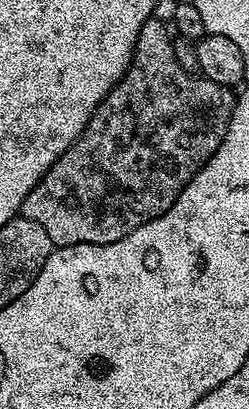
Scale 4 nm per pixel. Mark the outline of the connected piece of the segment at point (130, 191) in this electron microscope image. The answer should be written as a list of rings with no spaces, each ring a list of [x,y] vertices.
[[[151,18],[146,21],[146,25],[142,25],[142,29],[138,33],[138,41],[134,45],[132,60],[126,69],[124,78],[116,83],[112,92],[100,102],[98,109],[90,117],[84,132],[73,141],[70,149],[66,149],[66,153],[62,153],[62,157],[58,157],[58,161],[54,161],[52,168],[42,177],[42,181],[38,181],[38,185],[34,185],[34,189],[30,189],[26,201],[20,206],[20,215],[42,225],[42,229],[46,229],[46,237],[50,237],[50,241],[56,247],[69,247],[79,243],[113,243],[126,237],[126,233],[134,233],[134,229],[162,217],[162,213],[166,213],[166,209],[170,209],[174,205],[174,201],[180,196],[182,189],[186,189],[189,181],[199,173],[202,165],[206,165],[206,161],[210,161],[210,157],[218,149],[218,145],[222,145],[222,137],[226,137],[226,129],[230,125],[232,116],[233,88],[223,87],[199,74],[192,74],[182,69],[178,65],[177,58],[174,57],[173,40],[174,35],[167,22]]]

